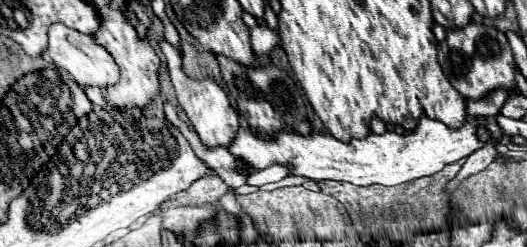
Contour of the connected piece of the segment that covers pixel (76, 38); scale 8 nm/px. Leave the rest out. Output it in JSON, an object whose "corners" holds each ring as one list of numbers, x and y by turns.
{"corners":[[54,23,48,31,48,53,62,71,66,71,74,77,74,81,80,87,92,85,92,87,104,89,104,87,118,83,120,69,116,67,116,61,112,59,112,55,108,55,108,51,104,47,96,45,88,35,82,35,70,27,64,27,62,23]]}

